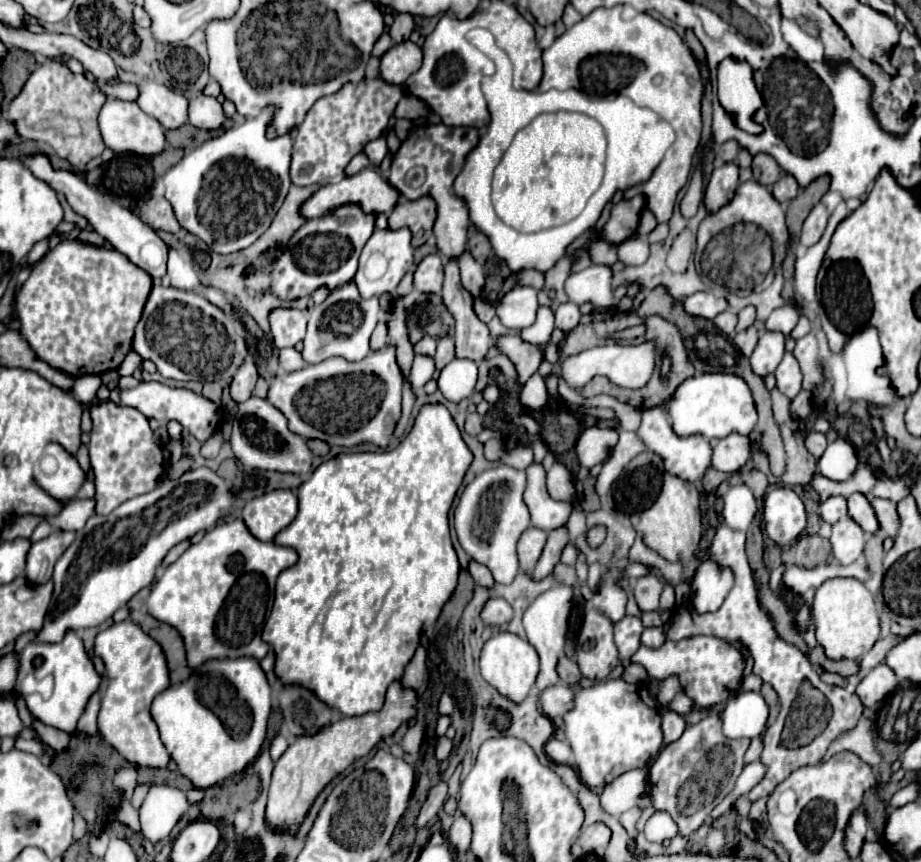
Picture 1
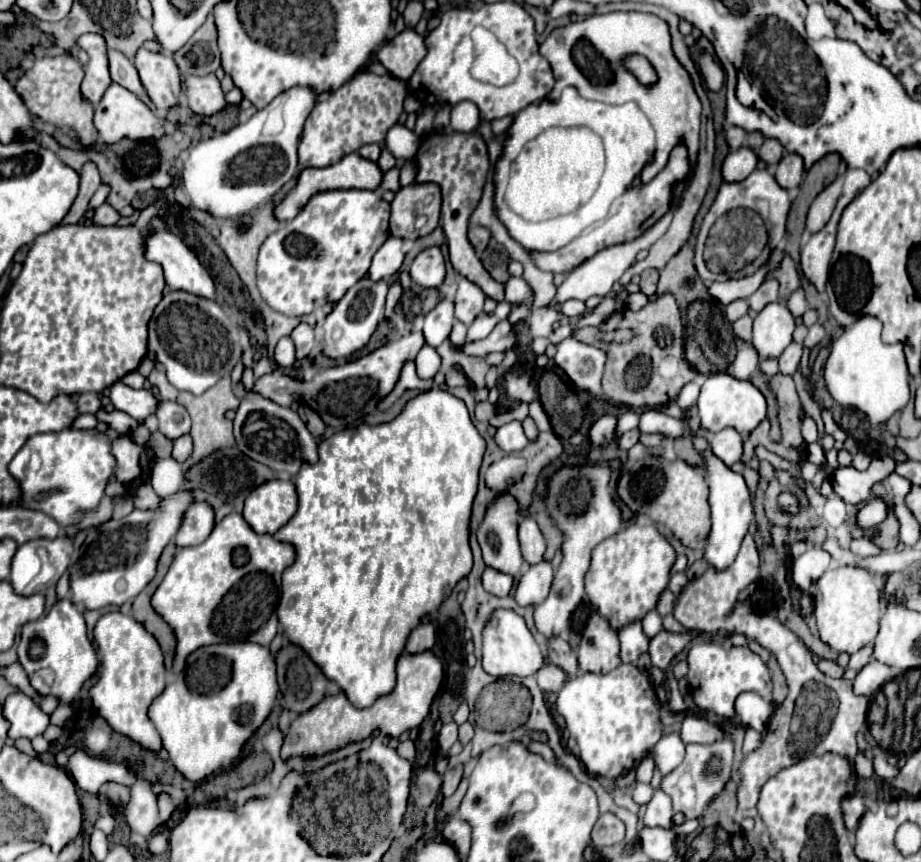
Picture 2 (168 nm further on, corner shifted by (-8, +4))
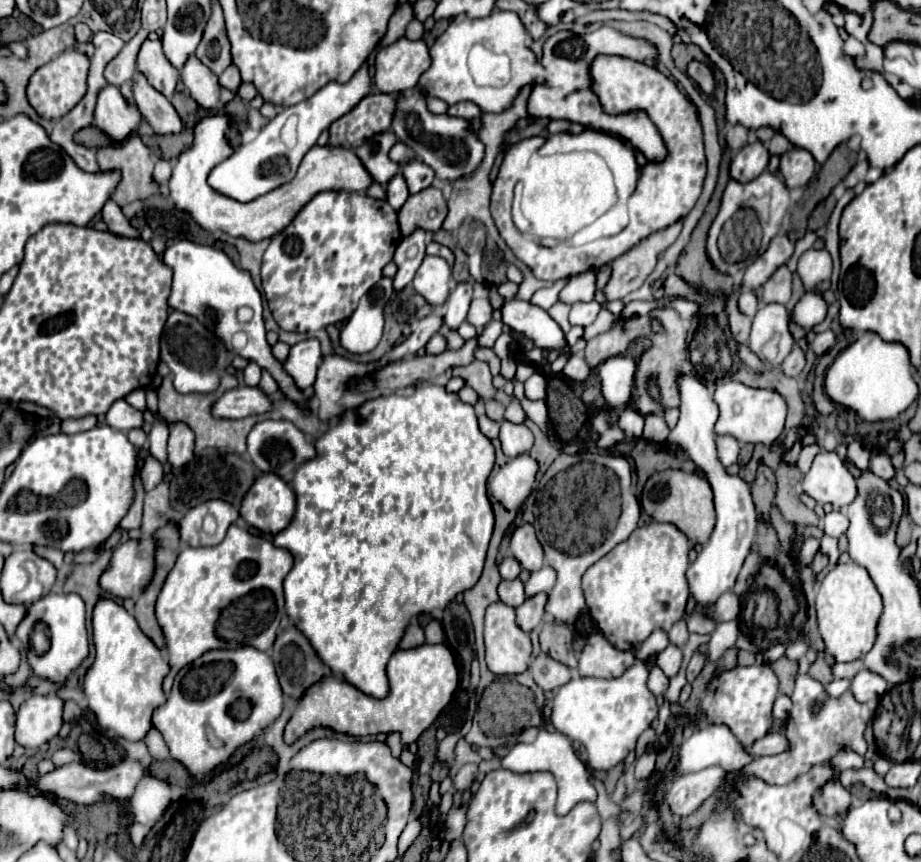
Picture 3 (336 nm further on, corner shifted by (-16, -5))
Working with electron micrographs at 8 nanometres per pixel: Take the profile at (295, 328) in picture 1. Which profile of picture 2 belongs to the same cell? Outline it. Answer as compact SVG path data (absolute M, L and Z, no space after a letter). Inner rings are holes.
M302 322L302 324L298 324L294 328L294 332L290 336L292 336L294 346L296 346L296 360L308 358L312 346L314 346L314 330L312 330L312 326Z

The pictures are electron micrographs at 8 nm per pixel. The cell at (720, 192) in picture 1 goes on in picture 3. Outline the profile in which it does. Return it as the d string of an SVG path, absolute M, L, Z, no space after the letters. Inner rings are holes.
M760 141L746 145L732 159L730 177L736 179L738 183L750 183L752 179L756 179L756 175L760 175L768 167L768 159L770 159L770 153Z

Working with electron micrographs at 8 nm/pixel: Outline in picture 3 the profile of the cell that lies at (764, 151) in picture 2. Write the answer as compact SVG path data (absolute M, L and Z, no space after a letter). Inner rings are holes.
M774 133L774 137L768 141L768 151L770 151L770 155L784 155L784 151L788 151L792 147L792 143L786 139L786 137L782 137L780 133Z

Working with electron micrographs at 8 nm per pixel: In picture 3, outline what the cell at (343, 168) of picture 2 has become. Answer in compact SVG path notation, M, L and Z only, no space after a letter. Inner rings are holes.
M228 115L204 117L194 129L192 147L188 147L178 157L170 177L170 195L174 205L182 211L188 211L194 221L208 231L224 231L232 237L260 241L284 231L284 227L288 227L288 223L292 223L292 219L300 213L300 207L304 207L304 203L308 203L308 199L312 199L314 195L322 191L366 191L372 185L372 177L368 175L368 171L364 171L364 165L352 149L326 145L312 147L304 155L300 169L290 185L282 185L250 203L236 203L234 199L222 197L206 183L208 173L232 153L232 147L228 145L228 139L224 135L226 131L230 131Z

